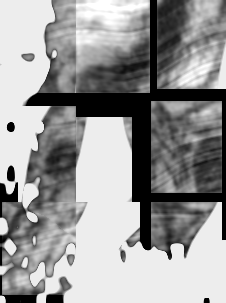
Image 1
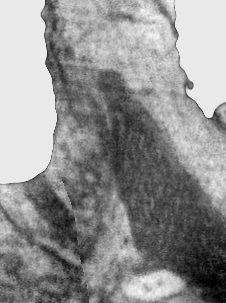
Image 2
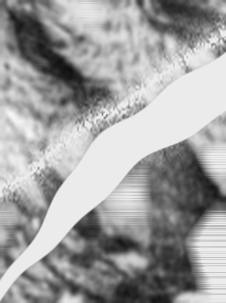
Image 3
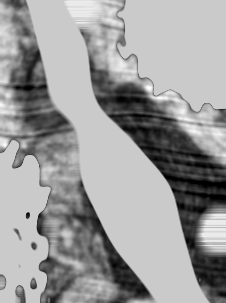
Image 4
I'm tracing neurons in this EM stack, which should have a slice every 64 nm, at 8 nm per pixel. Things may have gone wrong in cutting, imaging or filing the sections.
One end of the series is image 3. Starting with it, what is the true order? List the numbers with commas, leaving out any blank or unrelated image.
3, 4, 2, 1

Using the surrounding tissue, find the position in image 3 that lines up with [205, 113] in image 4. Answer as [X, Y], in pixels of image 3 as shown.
[218, 129]

